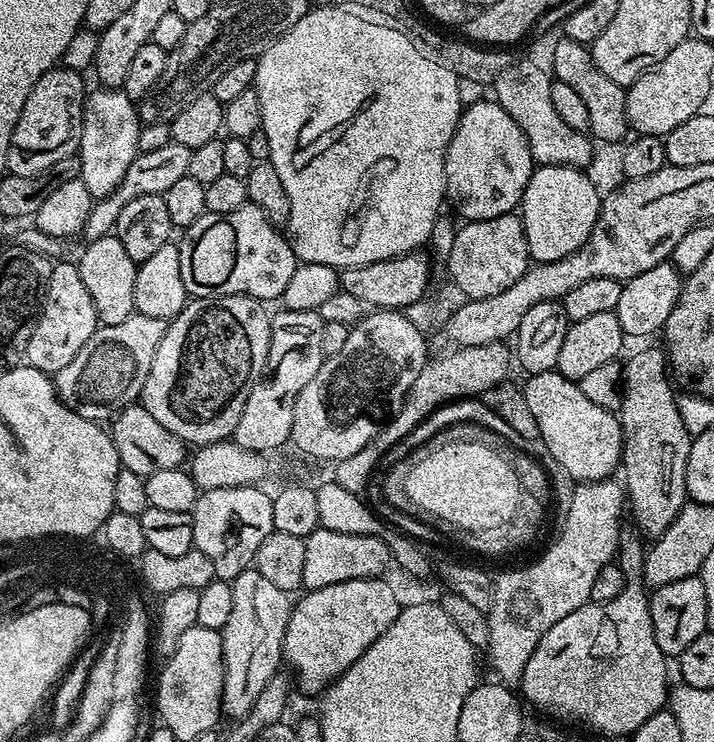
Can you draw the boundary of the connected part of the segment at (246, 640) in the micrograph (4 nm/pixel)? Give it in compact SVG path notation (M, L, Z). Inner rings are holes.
M247 568L238 578L230 581L234 590L234 606L230 618L222 629L224 637L224 698L222 712L225 717L239 718L254 706L262 686L281 667L284 654L284 635L290 622L293 597L278 590L257 568Z

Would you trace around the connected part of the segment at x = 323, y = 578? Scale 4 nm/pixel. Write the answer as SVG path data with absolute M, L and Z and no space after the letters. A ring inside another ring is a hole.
M319 527L304 537L304 545L306 562L302 565L302 585L308 590L351 580L375 580L383 577L393 563L386 542L366 534L342 534Z

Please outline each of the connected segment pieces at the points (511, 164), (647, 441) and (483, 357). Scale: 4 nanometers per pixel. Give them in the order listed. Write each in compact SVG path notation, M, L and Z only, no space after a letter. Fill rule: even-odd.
M495 99L480 100L463 109L460 121L454 130L454 138L450 138L450 146L446 150L444 173L447 199L458 211L464 215L465 221L498 218L515 213L520 207L520 200L524 197L526 182L530 182L534 161L530 154L530 146L526 142L526 134L522 134L522 126L502 110L502 106Z
M660 346L634 353L622 368L624 397L618 413L620 430L624 433L622 484L630 508L632 504L635 527L648 538L662 535L688 500L686 458L693 434L688 432L679 413L678 392L672 389L669 368L668 357Z
M507 343L453 347L448 351L452 352L438 357L437 360L436 357L429 359L420 376L414 378L414 386L410 386L410 390L404 395L402 410L395 413L387 422L381 423L378 434L374 434L374 438L370 438L370 442L366 442L366 446L362 446L358 454L350 454L350 458L335 461L334 481L338 486L357 494L363 493L363 488L367 486L368 479L373 478L379 459L386 454L386 450L390 450L390 446L406 438L406 434L418 427L431 412L453 400L480 398L491 387L497 387L509 379L510 348Z

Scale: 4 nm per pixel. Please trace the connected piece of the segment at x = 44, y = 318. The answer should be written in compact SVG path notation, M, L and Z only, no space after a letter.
M63 260L53 263L50 270L50 278L46 282L44 303L40 305L40 315L34 330L30 334L30 342L23 353L28 359L26 360L27 367L37 368L39 372L47 372L49 374L58 373L66 366L70 366L71 360L74 359L74 354L78 354L78 350L82 350L82 346L86 346L86 338L90 338L90 334L94 334L98 327L94 302L90 298L86 286L82 283L79 263L72 261L71 264L70 261Z

